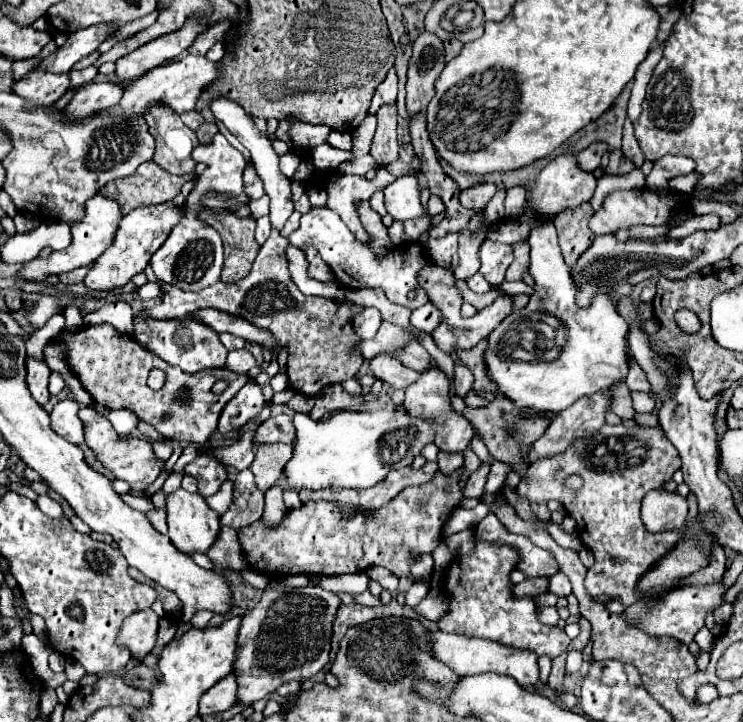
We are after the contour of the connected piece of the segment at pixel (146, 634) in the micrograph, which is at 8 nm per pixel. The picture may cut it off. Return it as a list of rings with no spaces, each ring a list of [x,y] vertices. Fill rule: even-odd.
[[[151,609],[137,611],[121,623],[117,643],[121,647],[127,647],[131,655],[145,659],[155,645],[157,627],[159,627],[159,617]]]

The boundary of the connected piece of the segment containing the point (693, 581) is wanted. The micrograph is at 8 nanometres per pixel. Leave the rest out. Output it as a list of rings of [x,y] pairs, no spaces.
[[[715,545],[709,567],[701,569],[701,573],[695,573],[693,577],[683,579],[681,585],[709,585],[709,583],[719,581],[723,577],[723,573],[725,573],[725,553],[723,553],[721,545]]]

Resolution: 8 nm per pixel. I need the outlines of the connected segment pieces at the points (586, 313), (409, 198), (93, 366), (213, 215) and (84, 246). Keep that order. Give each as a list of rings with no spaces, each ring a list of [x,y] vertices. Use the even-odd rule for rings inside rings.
[[[545,221],[545,225],[533,225],[533,233],[529,233],[529,245],[531,245],[531,267],[529,275],[533,277],[533,295],[527,303],[525,309],[513,313],[509,319],[505,319],[495,331],[489,335],[489,347],[485,351],[485,363],[489,369],[489,377],[499,385],[499,391],[509,397],[517,407],[531,407],[537,411],[563,411],[569,405],[573,405],[579,397],[609,389],[615,383],[623,383],[627,373],[629,373],[629,345],[627,345],[627,323],[623,317],[617,313],[617,309],[611,305],[607,295],[597,293],[593,297],[589,307],[579,307],[575,297],[577,297],[577,285],[573,285],[573,277],[569,273],[567,263],[563,261],[563,255],[557,245],[557,231],[553,221]],[[531,311],[545,311],[555,315],[567,325],[567,345],[563,347],[561,355],[557,361],[549,363],[537,363],[537,361],[525,361],[525,359],[515,359],[513,351],[521,345],[519,337],[515,337],[515,323],[521,319],[521,313],[531,313]]]
[[[405,175],[385,187],[385,207],[395,221],[417,219],[425,215],[417,175]]]
[[[107,323],[87,325],[87,327],[83,325],[77,331],[63,335],[57,347],[67,357],[67,367],[77,375],[77,379],[89,391],[95,403],[103,405],[109,411],[129,409],[141,421],[153,425],[163,437],[193,443],[199,447],[205,445],[209,437],[217,430],[219,416],[227,405],[227,401],[231,399],[231,393],[237,393],[249,381],[247,375],[233,373],[225,367],[209,369],[209,371],[205,369],[201,373],[185,373],[161,361],[161,357],[157,357],[155,353],[149,353],[131,335],[119,333],[113,325],[107,325]],[[153,367],[159,367],[167,373],[167,381],[163,389],[159,391],[153,391],[147,387],[147,375]],[[217,379],[229,381],[229,387],[225,389],[225,393],[219,395],[219,405],[213,401],[213,393],[211,393],[211,387]],[[183,387],[191,391],[191,399],[187,405],[177,405],[175,395]]]
[[[207,211],[201,215],[203,221],[213,225],[225,245],[225,267],[223,273],[249,273],[261,245],[255,239],[255,219],[235,217],[233,213]]]
[[[95,195],[93,199],[87,201],[87,215],[85,215],[85,219],[81,223],[71,225],[73,243],[67,249],[63,249],[63,251],[53,251],[45,261],[35,259],[35,261],[25,263],[25,267],[19,271],[19,275],[25,277],[25,279],[43,281],[51,273],[61,275],[61,273],[67,273],[67,271],[73,271],[77,267],[83,267],[83,265],[93,263],[109,247],[109,241],[113,241],[113,233],[117,233],[117,225],[121,223],[121,217],[125,217],[125,215],[121,211],[119,201],[107,199],[103,195]]]

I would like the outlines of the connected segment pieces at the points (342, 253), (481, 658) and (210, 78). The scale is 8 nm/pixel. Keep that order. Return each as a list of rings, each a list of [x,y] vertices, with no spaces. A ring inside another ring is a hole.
[[[313,207],[307,215],[301,217],[301,225],[299,229],[289,237],[289,243],[295,247],[305,247],[305,245],[313,245],[323,261],[333,269],[337,281],[345,287],[345,289],[383,289],[387,299],[409,307],[409,309],[417,309],[421,305],[425,305],[427,293],[417,285],[417,271],[421,267],[425,267],[427,263],[431,263],[431,259],[427,257],[427,251],[419,245],[419,243],[411,243],[411,245],[401,245],[397,247],[393,253],[389,253],[383,259],[377,259],[365,243],[357,241],[351,231],[343,225],[343,221],[339,219],[339,215],[327,207]],[[411,289],[417,289],[417,295],[411,299],[407,297],[407,293]]]
[[[435,631],[433,635],[433,653],[439,661],[447,663],[453,671],[457,671],[459,675],[481,675],[481,673],[505,673],[517,679],[519,685],[535,685],[539,679],[539,665],[537,665],[537,655],[533,651],[517,651],[517,649],[509,649],[503,647],[495,641],[487,641],[487,639],[477,639],[477,637],[463,637],[463,635],[455,635],[455,633],[443,633],[443,631]]]
[[[187,55],[181,61],[165,63],[165,65],[159,65],[157,69],[151,69],[149,73],[145,73],[141,79],[137,79],[133,85],[129,85],[125,89],[123,99],[115,107],[109,107],[107,111],[123,113],[123,115],[143,115],[155,101],[169,105],[175,113],[193,111],[201,93],[209,87],[209,83],[213,83],[219,77],[219,73],[221,73],[221,63],[209,61],[207,57],[199,57],[199,55]]]

